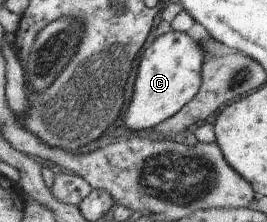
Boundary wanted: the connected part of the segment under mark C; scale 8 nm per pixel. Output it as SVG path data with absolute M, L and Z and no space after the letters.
M171 30L154 37L140 59L135 95L131 107L127 107L127 115L123 115L122 124L131 131L143 131L155 129L177 115L201 91L206 60L203 43L189 33Z

